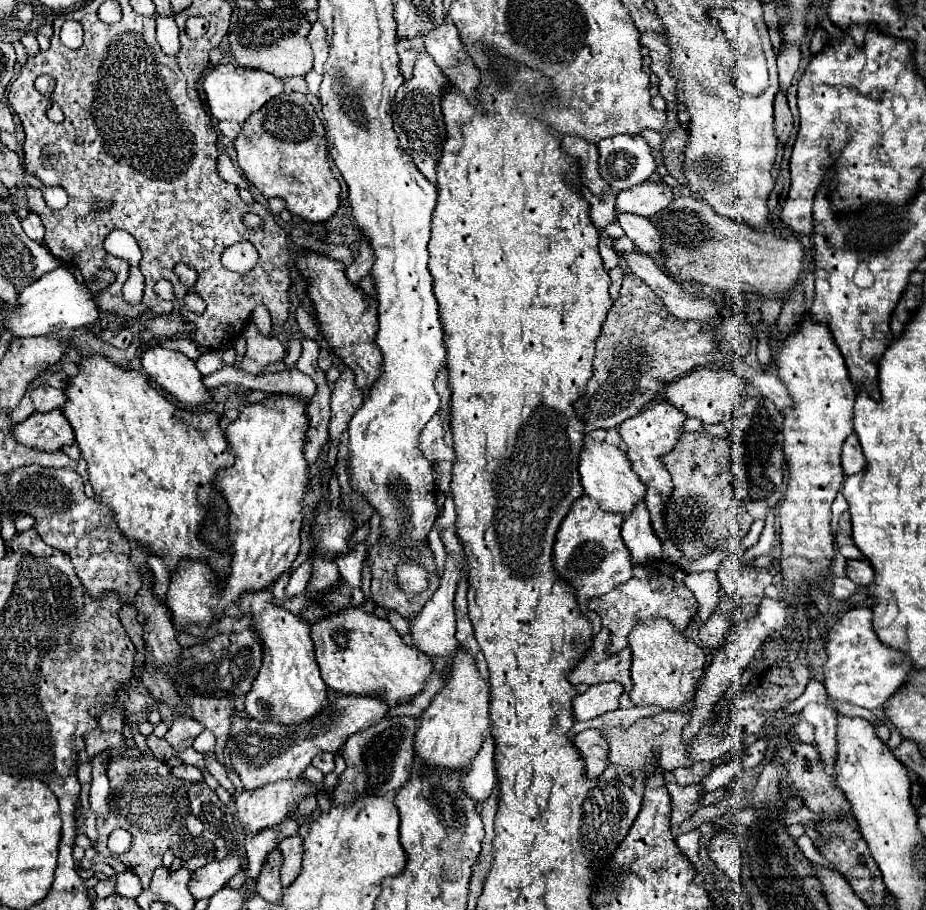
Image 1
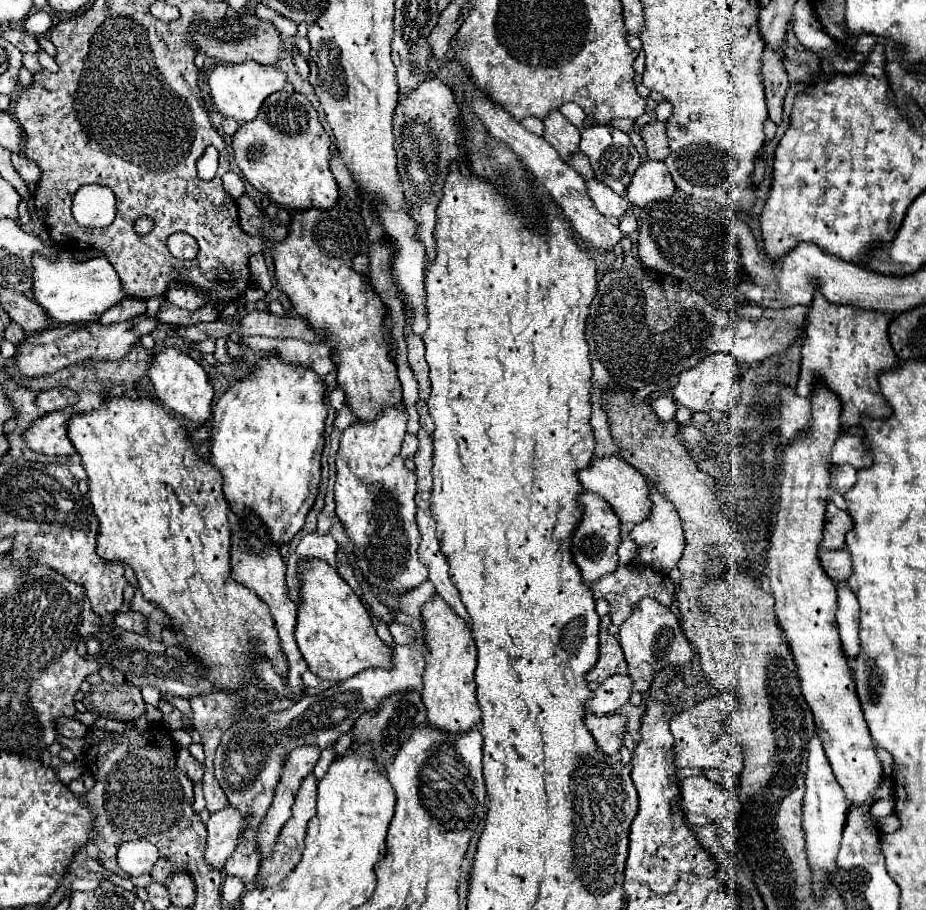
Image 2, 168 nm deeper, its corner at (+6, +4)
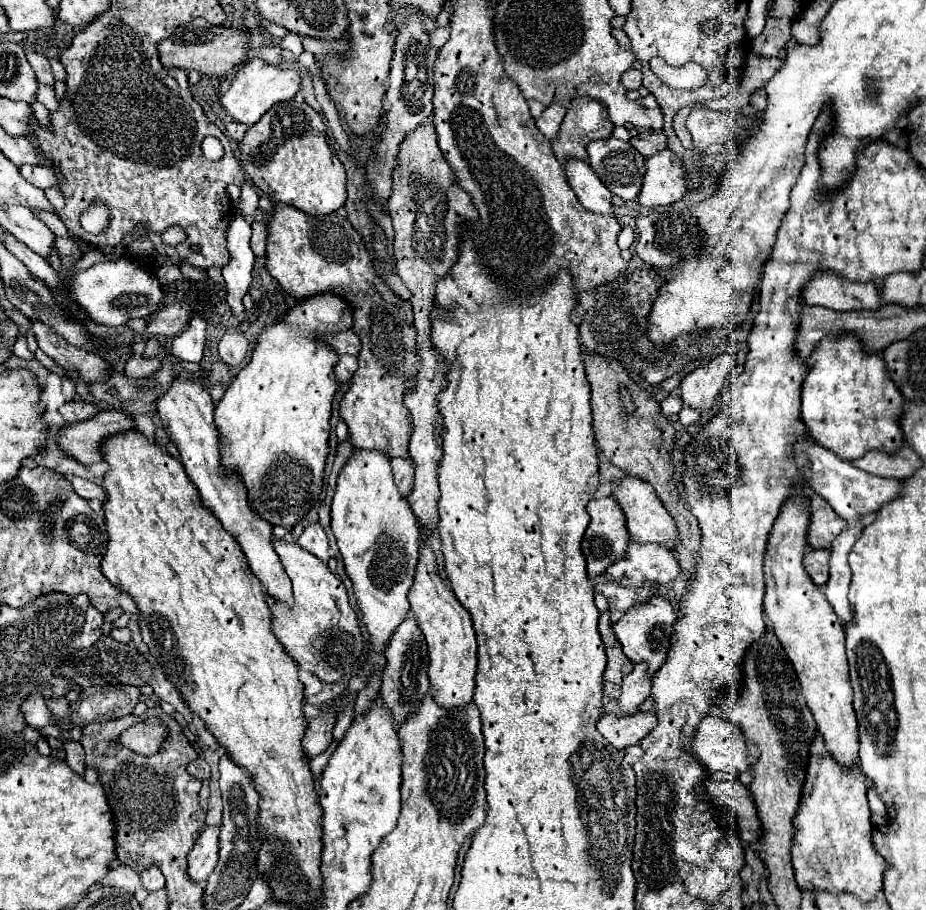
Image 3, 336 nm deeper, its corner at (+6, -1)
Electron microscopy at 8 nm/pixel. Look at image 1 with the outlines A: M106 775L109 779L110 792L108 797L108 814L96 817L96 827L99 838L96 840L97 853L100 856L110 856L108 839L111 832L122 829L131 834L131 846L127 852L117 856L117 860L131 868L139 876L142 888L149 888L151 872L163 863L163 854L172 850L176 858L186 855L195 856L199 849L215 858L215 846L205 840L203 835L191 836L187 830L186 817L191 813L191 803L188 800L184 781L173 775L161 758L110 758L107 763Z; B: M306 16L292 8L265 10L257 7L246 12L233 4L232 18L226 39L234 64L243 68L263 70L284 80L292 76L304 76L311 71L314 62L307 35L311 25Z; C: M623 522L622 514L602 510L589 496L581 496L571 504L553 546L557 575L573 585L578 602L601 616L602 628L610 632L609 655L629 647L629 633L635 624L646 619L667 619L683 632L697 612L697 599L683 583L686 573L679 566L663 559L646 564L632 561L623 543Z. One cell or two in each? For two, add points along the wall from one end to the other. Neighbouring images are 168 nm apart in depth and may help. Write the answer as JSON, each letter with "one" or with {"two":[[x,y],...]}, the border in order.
{"A":"one","B":"one","C":{"two":[[634,563],[630,577],[602,595],[593,597],[587,604]]}}

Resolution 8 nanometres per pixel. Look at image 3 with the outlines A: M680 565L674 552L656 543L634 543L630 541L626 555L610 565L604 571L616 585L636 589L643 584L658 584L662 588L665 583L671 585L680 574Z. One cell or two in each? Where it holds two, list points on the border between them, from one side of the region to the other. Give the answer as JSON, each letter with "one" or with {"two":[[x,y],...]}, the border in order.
{"A":"one"}

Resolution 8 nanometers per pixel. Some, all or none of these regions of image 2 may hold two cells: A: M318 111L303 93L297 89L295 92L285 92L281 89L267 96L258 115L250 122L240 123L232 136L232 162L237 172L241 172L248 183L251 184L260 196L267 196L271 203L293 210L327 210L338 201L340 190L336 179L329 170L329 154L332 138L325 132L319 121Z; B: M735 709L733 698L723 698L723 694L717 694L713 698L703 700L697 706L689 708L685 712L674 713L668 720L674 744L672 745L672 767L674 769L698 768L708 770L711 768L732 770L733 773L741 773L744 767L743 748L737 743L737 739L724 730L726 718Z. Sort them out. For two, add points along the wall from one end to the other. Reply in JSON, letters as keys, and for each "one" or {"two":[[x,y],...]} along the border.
{"A":"one","B":"one"}

